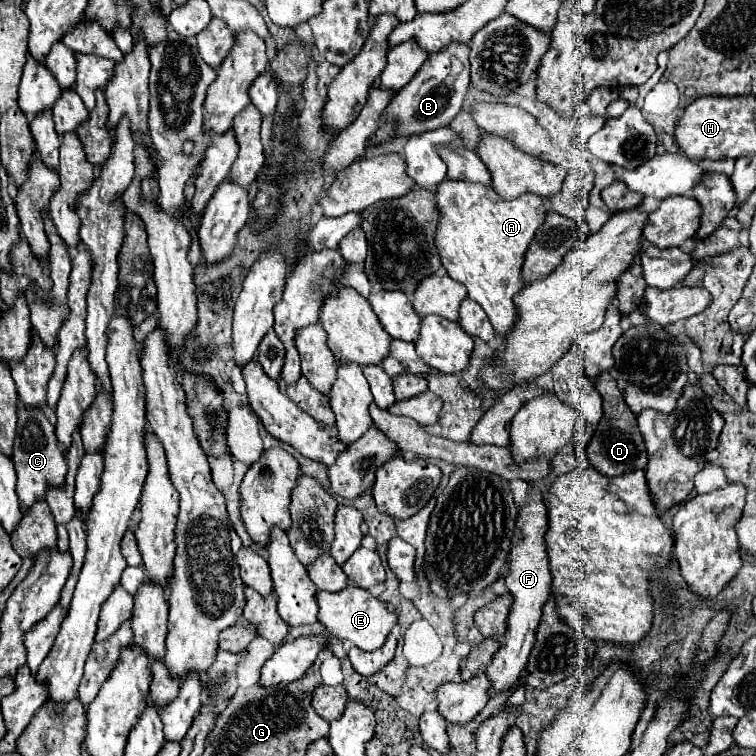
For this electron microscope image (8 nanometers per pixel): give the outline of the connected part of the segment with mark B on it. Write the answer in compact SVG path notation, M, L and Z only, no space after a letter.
M450 43L444 51L430 55L424 67L416 73L416 79L402 87L384 111L384 119L396 119L396 137L408 137L422 131L432 131L436 127L448 125L460 111L464 95L470 85L470 47L460 47L460 43Z

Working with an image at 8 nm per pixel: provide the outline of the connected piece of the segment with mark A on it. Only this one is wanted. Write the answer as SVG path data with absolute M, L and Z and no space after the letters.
M444 179L436 187L434 203L440 217L434 239L442 265L452 279L466 285L468 297L486 311L496 335L504 337L516 323L512 297L524 287L520 281L524 253L534 237L534 231L546 219L542 199L528 193L504 201L492 187L462 179Z

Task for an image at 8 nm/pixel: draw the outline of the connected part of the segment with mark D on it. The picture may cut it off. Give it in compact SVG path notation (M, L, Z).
M602 371L596 377L594 387L602 395L604 415L602 415L600 423L596 425L592 437L590 437L590 447L586 445L586 459L590 461L590 465L594 469L598 469L600 473L604 473L608 477L624 475L624 473L630 473L634 469L644 469L646 467L646 461L648 461L644 439L642 439L642 435L638 431L636 415L628 409L628 405L624 403L622 393L616 387L616 379L608 371Z

